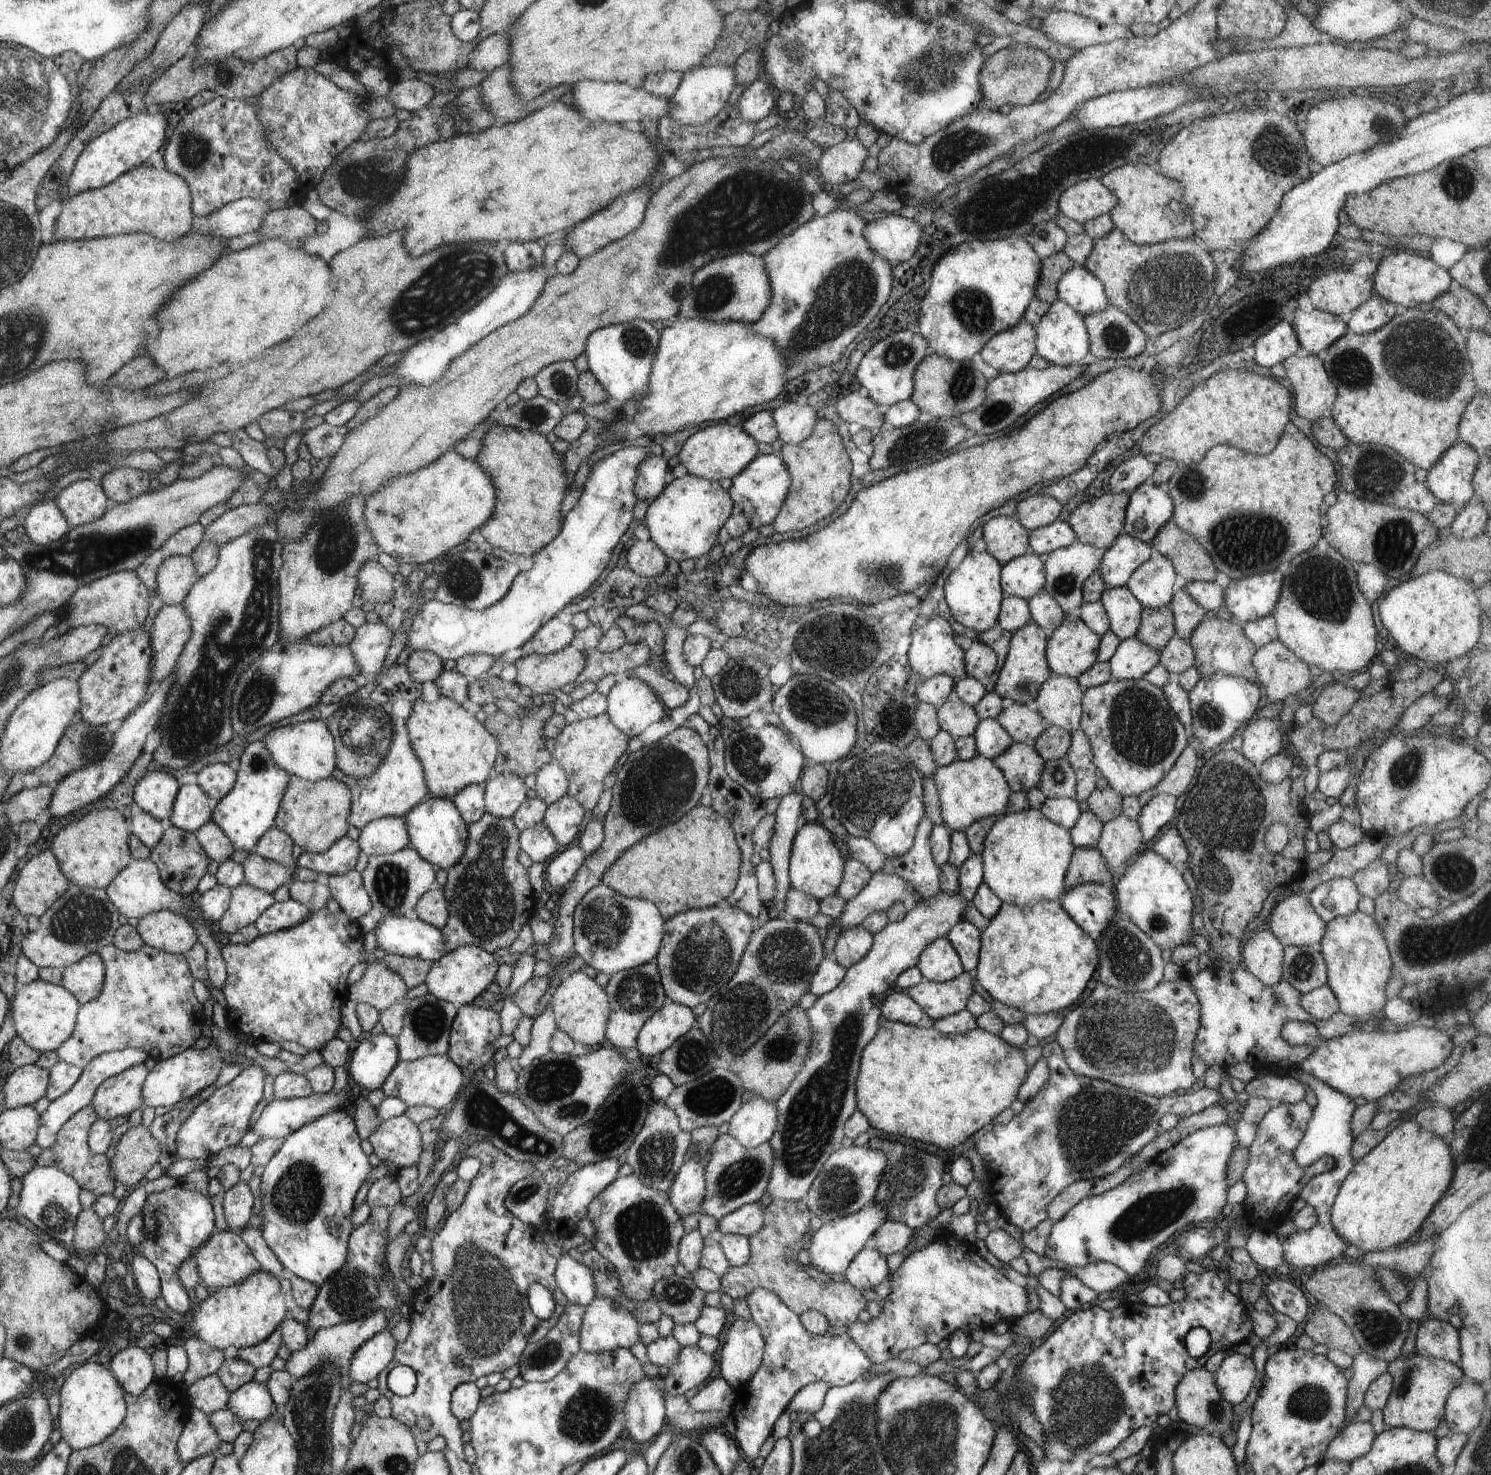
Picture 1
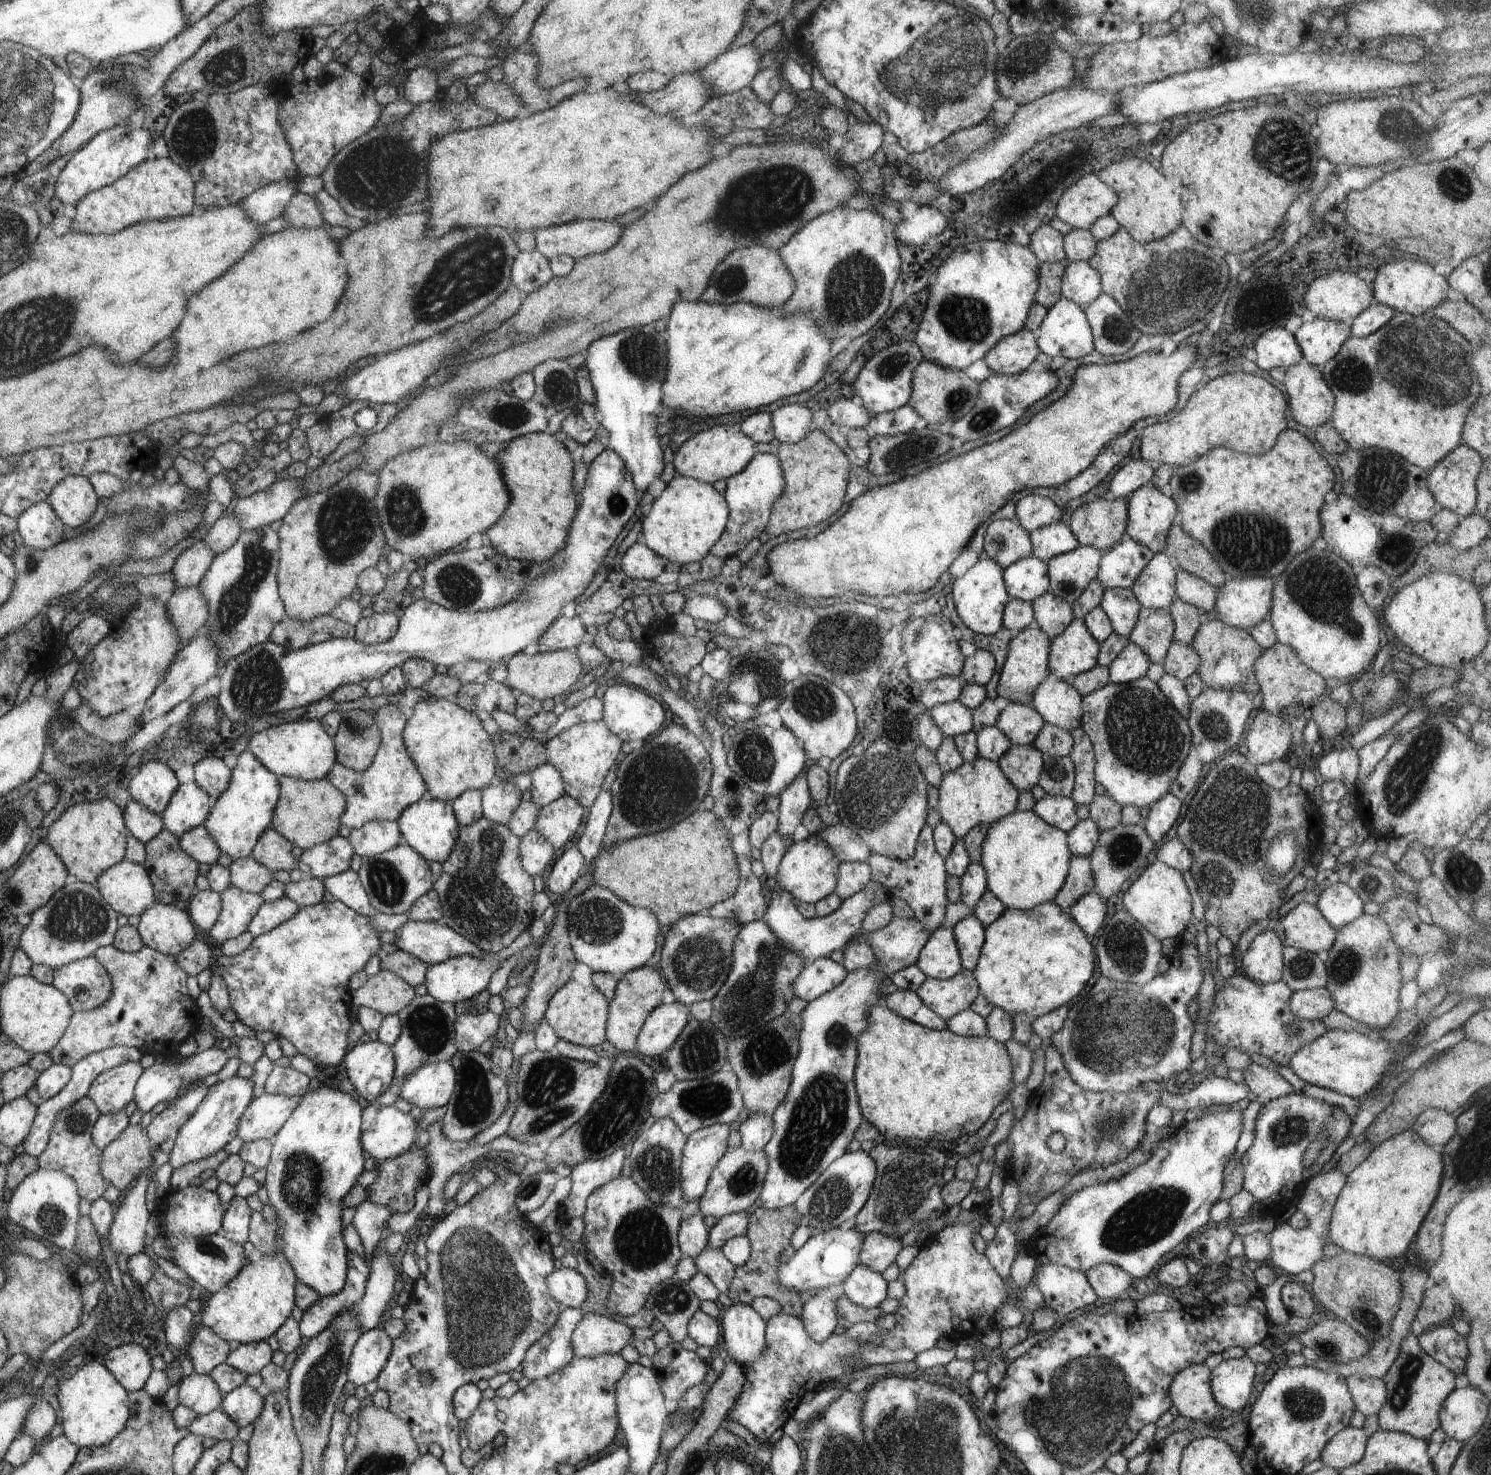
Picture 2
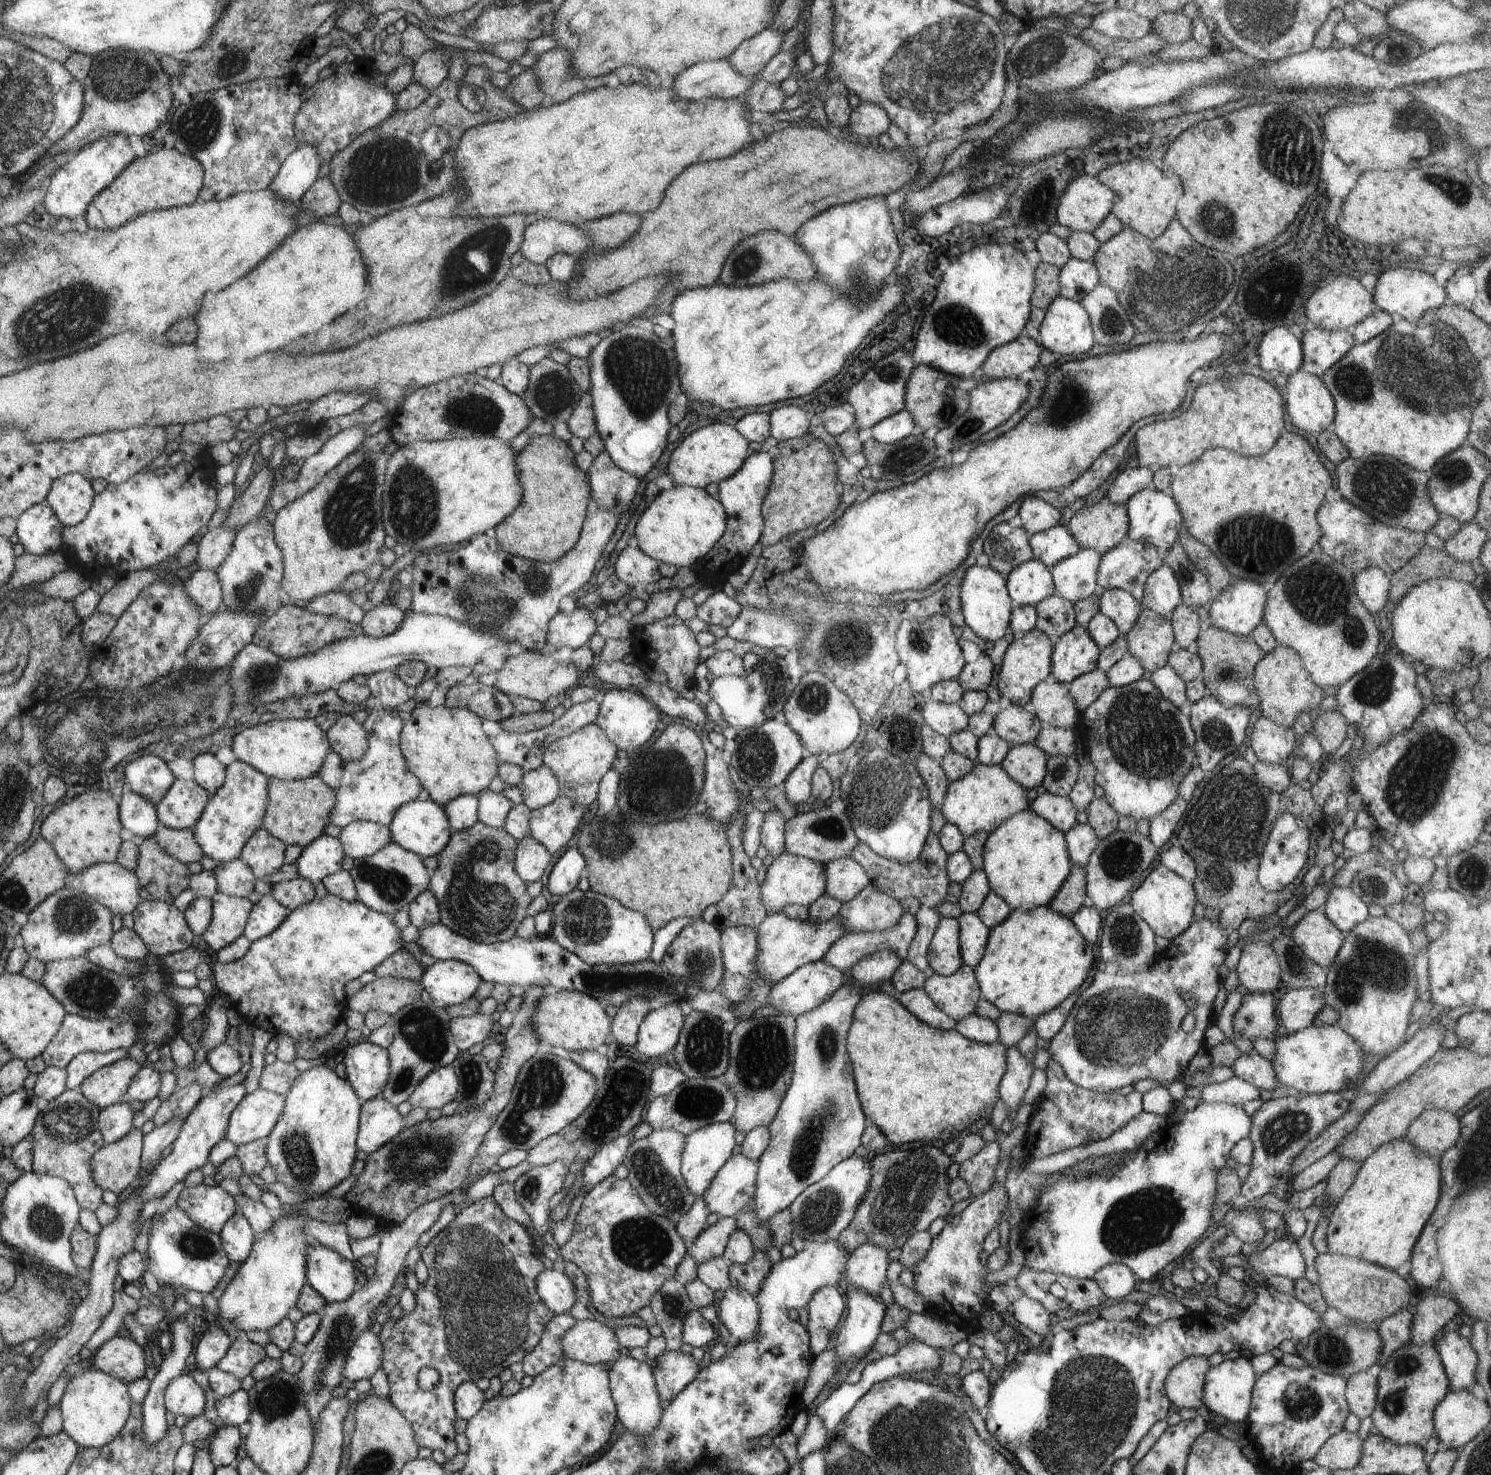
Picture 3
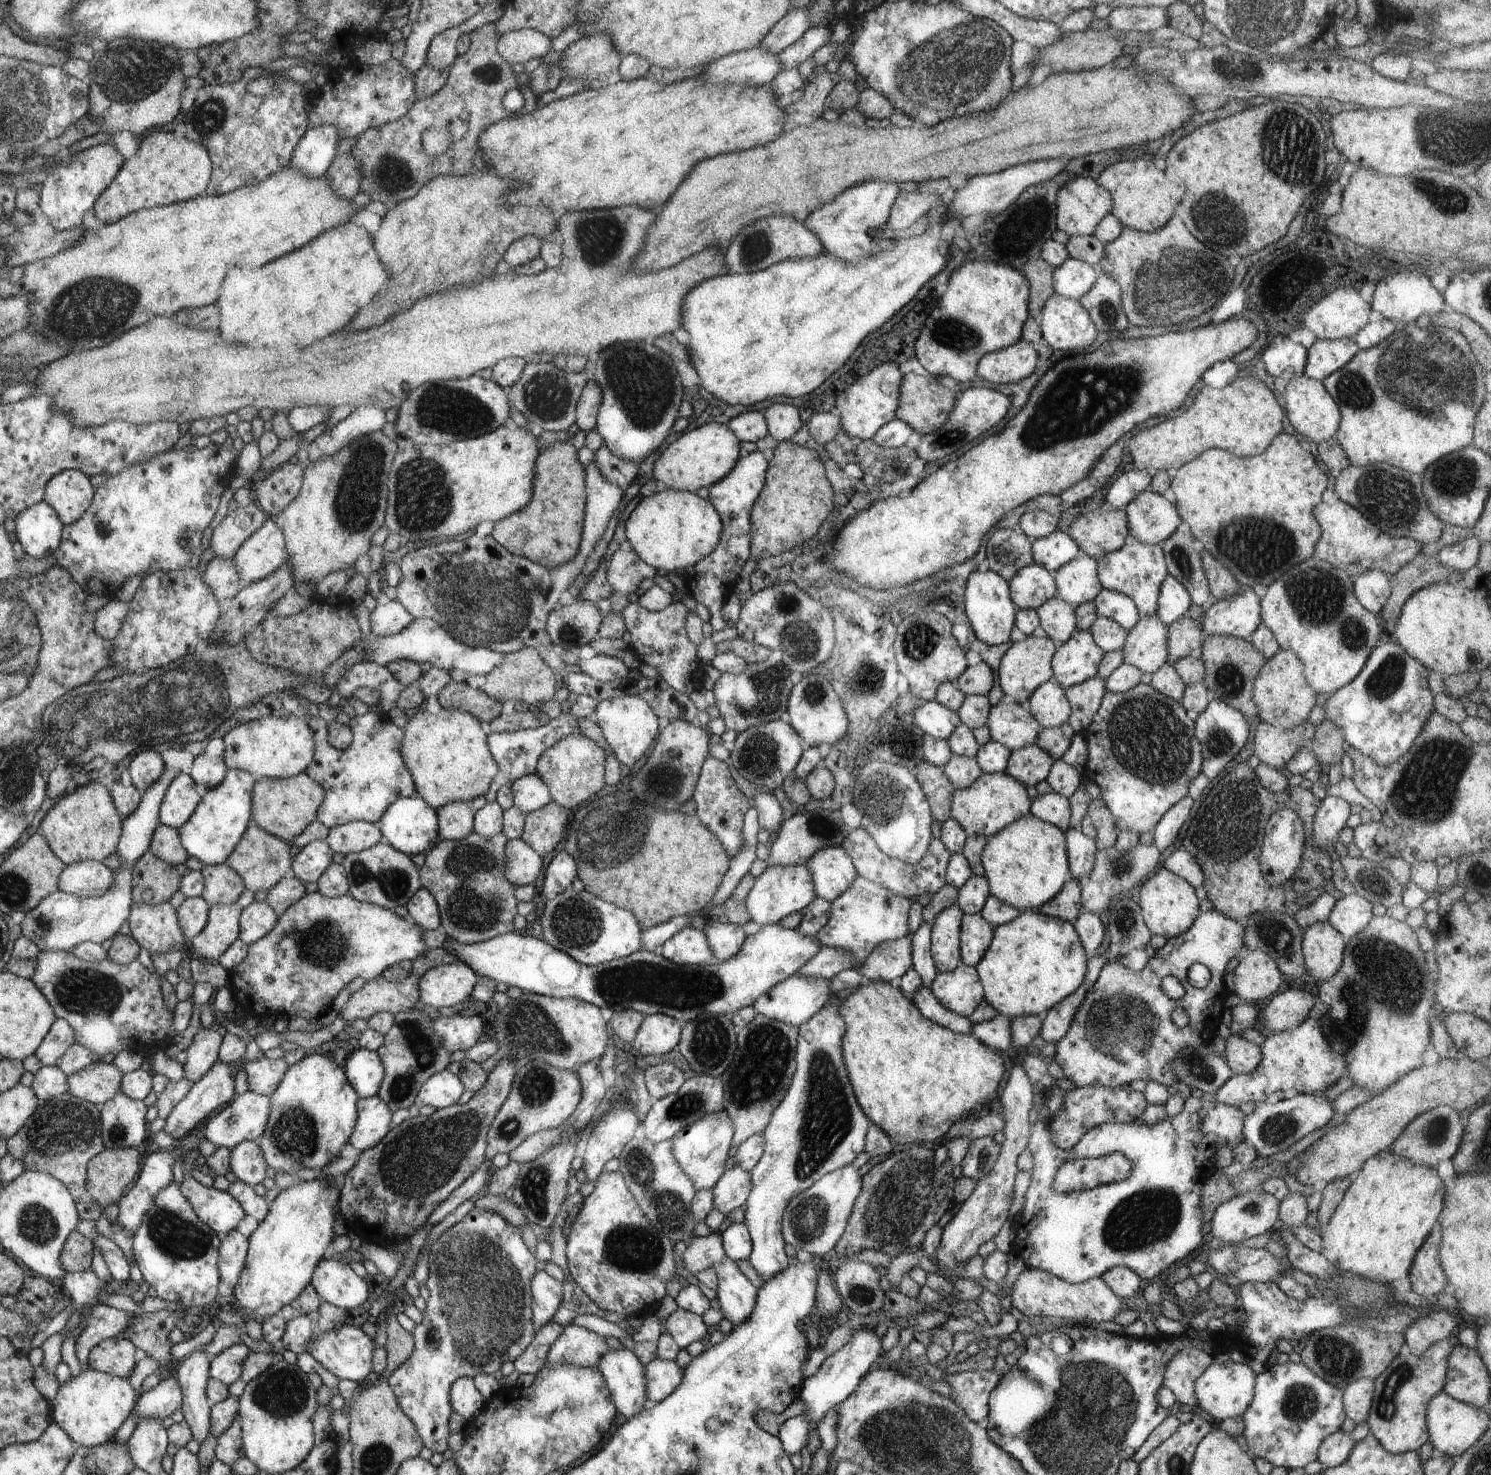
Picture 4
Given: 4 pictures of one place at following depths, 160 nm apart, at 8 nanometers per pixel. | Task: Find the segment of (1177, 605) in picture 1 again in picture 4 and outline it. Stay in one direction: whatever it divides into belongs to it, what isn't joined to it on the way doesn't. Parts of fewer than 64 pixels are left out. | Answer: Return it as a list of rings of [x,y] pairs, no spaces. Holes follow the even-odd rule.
[[[1188,614],[1182,615],[1169,626],[1168,662],[1197,655],[1206,637],[1199,620],[1192,619]]]

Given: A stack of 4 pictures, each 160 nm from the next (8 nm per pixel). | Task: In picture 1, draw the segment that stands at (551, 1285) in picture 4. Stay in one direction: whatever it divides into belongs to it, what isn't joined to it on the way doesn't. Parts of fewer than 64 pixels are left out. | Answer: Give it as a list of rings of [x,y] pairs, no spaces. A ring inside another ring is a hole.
[[[569,1252],[558,1258],[557,1286],[569,1304],[588,1307],[596,1297],[594,1274],[584,1264],[576,1262]]]

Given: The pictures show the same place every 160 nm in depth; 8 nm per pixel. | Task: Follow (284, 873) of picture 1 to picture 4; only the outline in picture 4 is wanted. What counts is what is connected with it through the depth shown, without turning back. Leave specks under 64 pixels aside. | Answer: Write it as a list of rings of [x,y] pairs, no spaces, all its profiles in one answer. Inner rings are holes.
[[[226,863],[204,865],[201,869],[205,885],[201,894],[211,905],[236,903],[244,892],[245,880]]]

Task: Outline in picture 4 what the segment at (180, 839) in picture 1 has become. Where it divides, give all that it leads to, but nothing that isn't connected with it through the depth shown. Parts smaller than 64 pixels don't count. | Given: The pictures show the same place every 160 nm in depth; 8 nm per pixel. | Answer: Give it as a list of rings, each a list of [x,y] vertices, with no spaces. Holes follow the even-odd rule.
[[[148,849],[135,862],[131,885],[134,902],[161,905],[181,888],[180,874]]]

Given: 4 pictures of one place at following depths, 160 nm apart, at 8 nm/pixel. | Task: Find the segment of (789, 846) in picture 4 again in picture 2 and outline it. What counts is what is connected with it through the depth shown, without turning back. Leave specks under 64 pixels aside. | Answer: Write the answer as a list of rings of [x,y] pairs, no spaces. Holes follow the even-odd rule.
[[[841,823],[827,827],[818,835],[824,839],[841,861],[866,863],[872,854],[871,848],[853,830]]]

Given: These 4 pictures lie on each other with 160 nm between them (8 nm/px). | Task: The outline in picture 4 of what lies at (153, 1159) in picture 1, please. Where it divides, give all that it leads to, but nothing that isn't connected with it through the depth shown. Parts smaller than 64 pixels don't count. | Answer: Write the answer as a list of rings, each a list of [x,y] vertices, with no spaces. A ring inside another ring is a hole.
[[[136,1148],[104,1149],[88,1164],[89,1193],[103,1206],[124,1197],[124,1190],[139,1178],[140,1152]]]

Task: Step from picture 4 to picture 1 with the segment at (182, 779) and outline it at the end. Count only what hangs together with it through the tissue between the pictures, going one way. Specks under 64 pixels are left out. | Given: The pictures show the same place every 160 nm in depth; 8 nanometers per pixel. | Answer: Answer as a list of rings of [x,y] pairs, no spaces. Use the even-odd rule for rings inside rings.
[[[197,784],[182,785],[173,803],[172,826],[196,833],[212,820],[208,793]]]

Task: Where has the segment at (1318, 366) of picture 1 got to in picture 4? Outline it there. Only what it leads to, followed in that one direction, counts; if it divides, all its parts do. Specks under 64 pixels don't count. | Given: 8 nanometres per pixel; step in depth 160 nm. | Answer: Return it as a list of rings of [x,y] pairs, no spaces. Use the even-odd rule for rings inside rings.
[[[1302,374],[1287,380],[1285,383],[1285,389],[1282,393],[1284,400],[1286,400],[1284,410],[1286,410],[1286,416],[1288,416],[1288,420],[1290,420],[1295,430],[1300,432],[1302,436],[1311,438],[1317,444],[1334,436],[1341,421],[1341,412],[1338,403],[1324,388],[1323,382]]]

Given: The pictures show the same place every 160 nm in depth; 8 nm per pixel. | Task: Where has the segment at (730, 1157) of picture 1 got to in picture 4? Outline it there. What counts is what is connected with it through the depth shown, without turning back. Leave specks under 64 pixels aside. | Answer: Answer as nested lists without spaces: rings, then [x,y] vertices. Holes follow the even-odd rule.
[[[730,1163],[711,1190],[714,1208],[728,1218],[733,1210],[744,1207],[751,1190],[750,1171],[745,1171],[741,1166]]]

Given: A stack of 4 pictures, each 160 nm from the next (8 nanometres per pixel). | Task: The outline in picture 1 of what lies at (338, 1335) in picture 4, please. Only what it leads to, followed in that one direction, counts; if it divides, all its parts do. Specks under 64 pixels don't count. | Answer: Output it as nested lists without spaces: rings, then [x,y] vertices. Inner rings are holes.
[[[385,1330],[366,1340],[350,1360],[348,1374],[352,1381],[366,1384],[377,1378],[391,1367],[394,1350],[397,1350],[396,1340]]]

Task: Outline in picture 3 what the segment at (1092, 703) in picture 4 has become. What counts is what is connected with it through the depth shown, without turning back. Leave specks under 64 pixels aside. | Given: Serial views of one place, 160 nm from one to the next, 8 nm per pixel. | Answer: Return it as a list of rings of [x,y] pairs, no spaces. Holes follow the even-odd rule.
[[[1098,668],[1069,682],[1069,691],[1079,713],[1082,714],[1083,710],[1086,710],[1087,706],[1090,706],[1090,703],[1093,703],[1102,691],[1108,688],[1108,685],[1107,671]]]

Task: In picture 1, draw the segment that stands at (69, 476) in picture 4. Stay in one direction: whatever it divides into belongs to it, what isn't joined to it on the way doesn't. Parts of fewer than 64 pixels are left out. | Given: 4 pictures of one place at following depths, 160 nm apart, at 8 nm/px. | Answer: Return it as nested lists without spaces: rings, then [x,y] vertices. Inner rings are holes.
[[[91,479],[78,480],[63,488],[54,502],[66,510],[70,526],[76,527],[100,520],[107,512],[108,496],[104,488]]]

